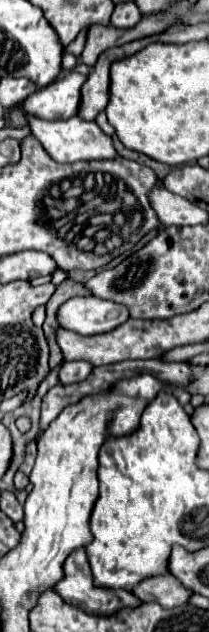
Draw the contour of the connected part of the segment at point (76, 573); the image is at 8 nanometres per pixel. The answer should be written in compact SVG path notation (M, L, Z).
M76 550L76 554L66 560L64 578L54 588L62 594L64 602L96 616L114 616L122 608L138 608L142 604L128 590L106 590L94 586L84 550Z

